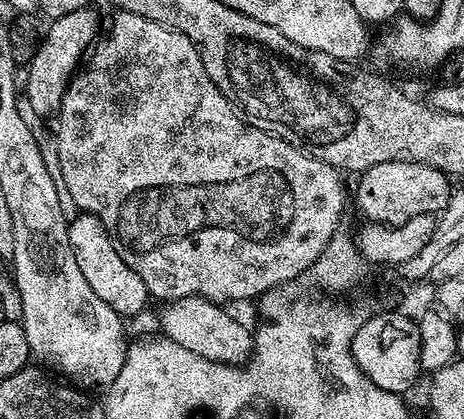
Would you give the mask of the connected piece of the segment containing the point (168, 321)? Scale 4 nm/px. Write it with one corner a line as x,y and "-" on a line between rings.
199,294
187,298
175,298
167,301
162,310
162,330
180,348
188,348
198,356
204,356
213,362
228,362
232,366
241,366
251,357
254,348
254,335
242,322
237,322
229,314
225,305
202,298

